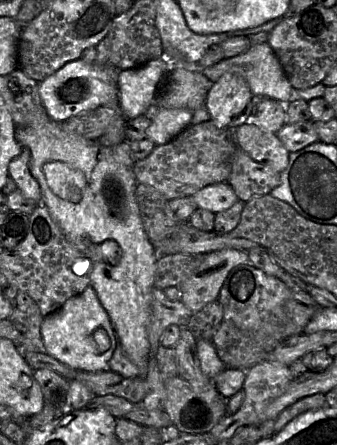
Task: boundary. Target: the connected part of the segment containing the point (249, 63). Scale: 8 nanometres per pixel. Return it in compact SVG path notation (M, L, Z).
M267 42L254 45L245 53L223 59L208 68L202 69L202 73L213 83L225 73L238 74L247 81L254 96L268 97L277 100L282 104L290 101L291 93L294 89L289 83L276 54Z

